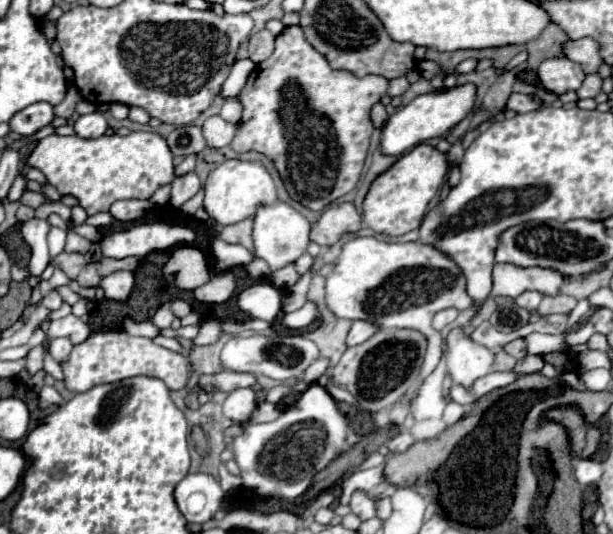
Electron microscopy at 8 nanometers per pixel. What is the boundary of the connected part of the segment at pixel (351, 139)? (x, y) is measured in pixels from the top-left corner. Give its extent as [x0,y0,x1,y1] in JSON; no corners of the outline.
[231,25,389,211]

